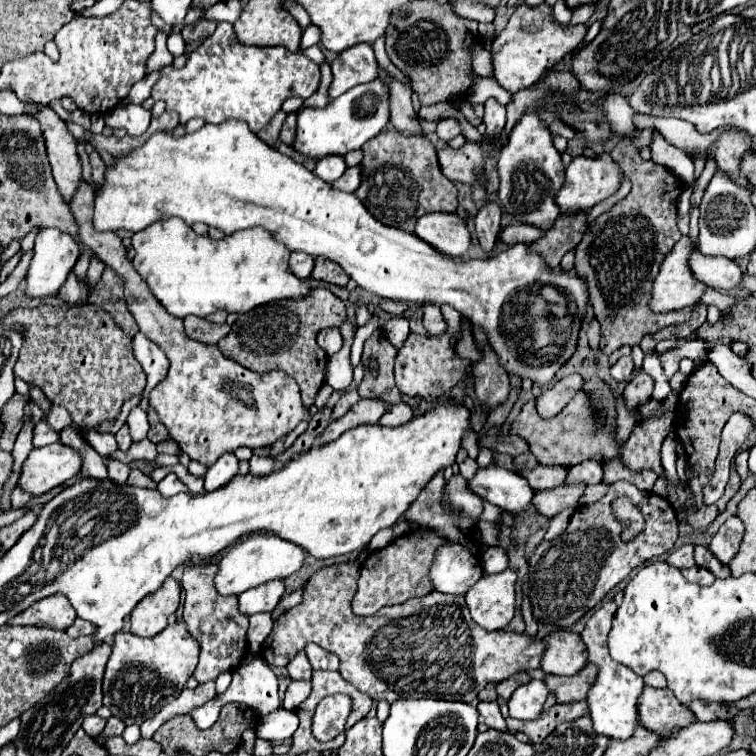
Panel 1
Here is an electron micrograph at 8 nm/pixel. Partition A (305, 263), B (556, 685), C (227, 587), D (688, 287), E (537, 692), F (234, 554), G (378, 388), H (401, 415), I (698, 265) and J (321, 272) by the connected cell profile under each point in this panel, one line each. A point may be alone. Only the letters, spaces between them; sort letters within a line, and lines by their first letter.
A
B
C F
D
E
G
H
I
J

